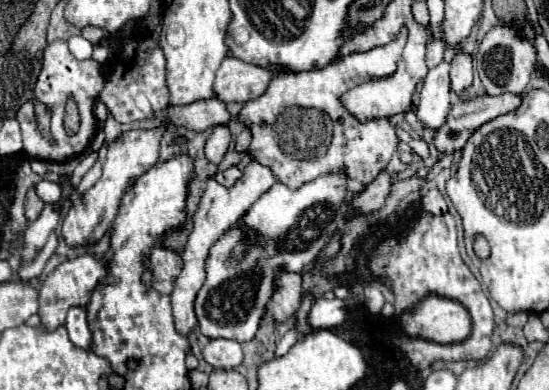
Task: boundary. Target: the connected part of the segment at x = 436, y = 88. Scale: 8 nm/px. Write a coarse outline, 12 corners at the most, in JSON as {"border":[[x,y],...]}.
{"border":[[448,63],[428,71],[418,119],[438,129],[452,105]]}

